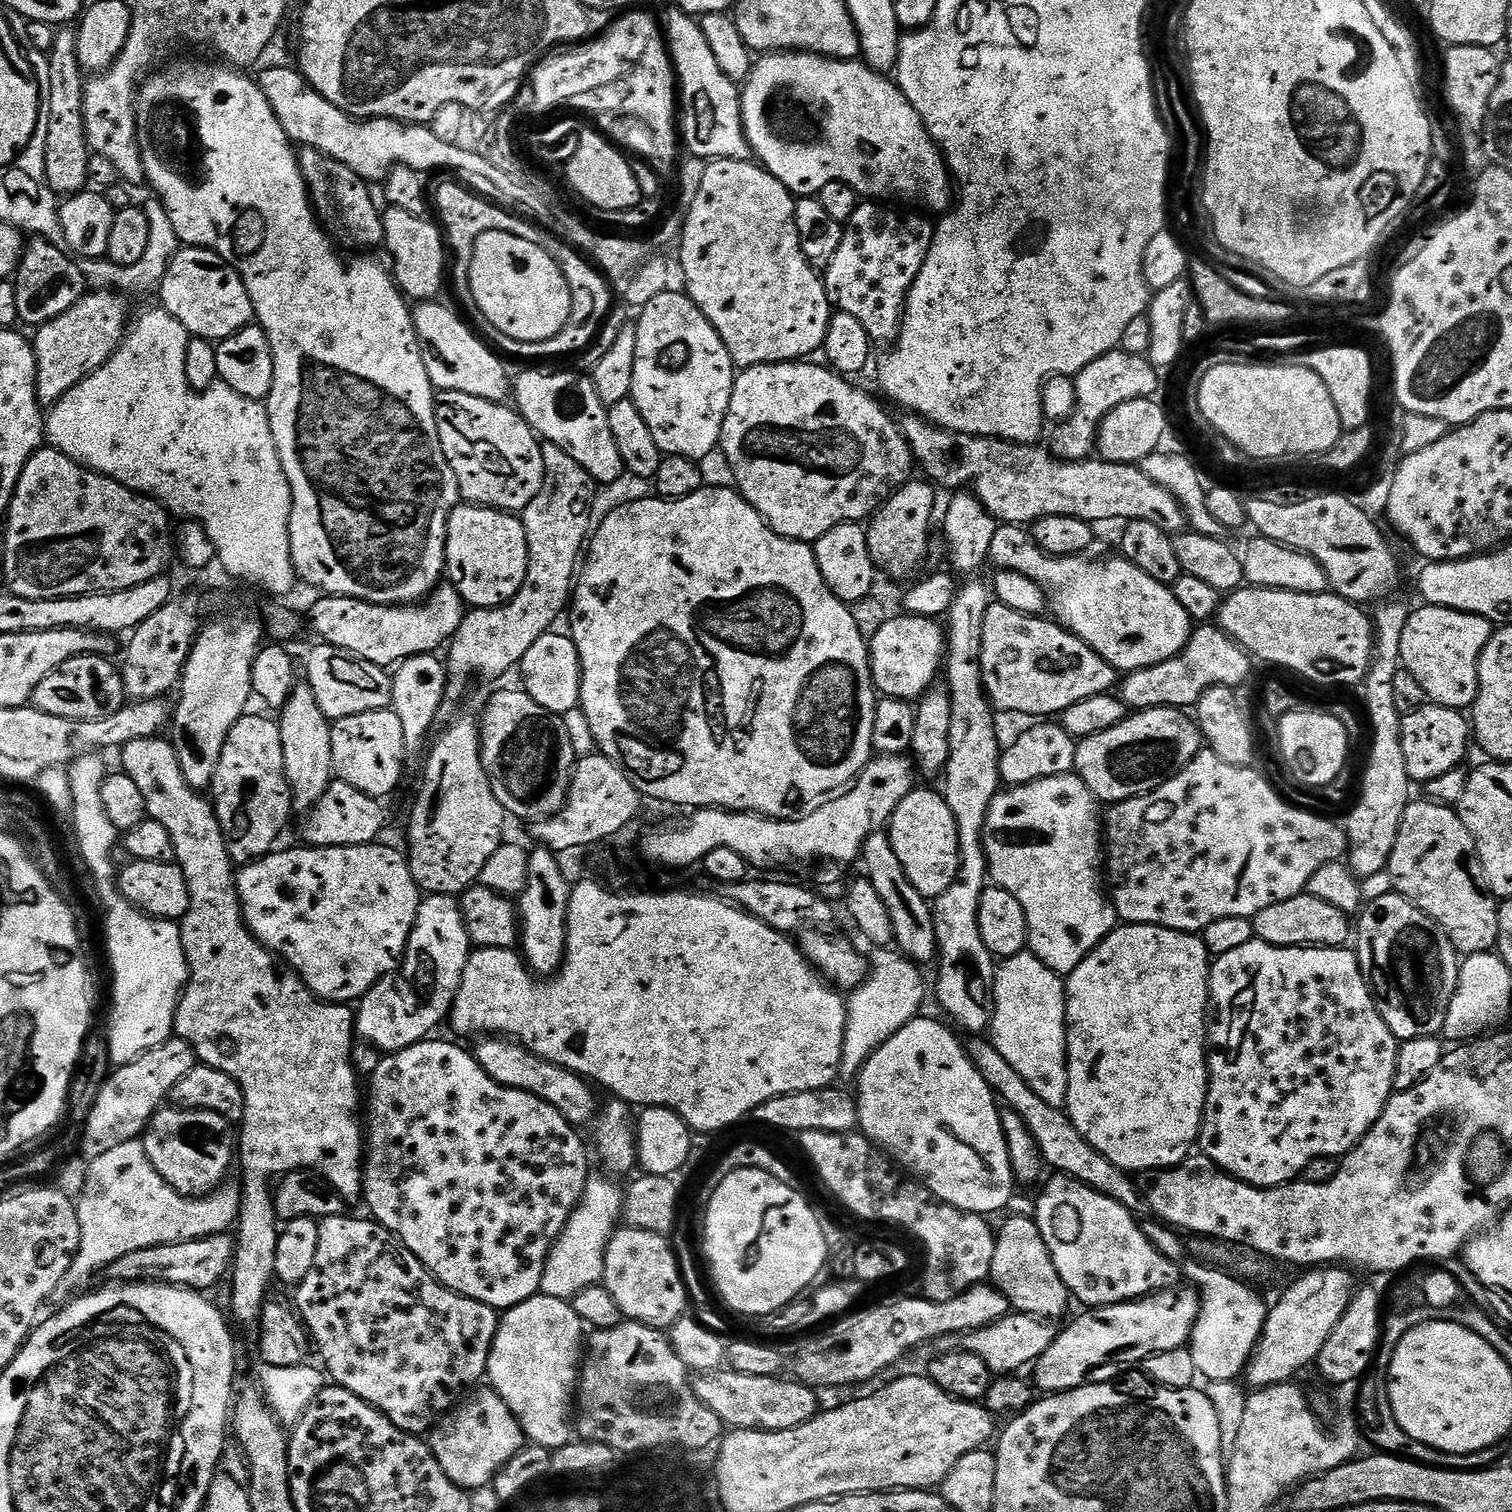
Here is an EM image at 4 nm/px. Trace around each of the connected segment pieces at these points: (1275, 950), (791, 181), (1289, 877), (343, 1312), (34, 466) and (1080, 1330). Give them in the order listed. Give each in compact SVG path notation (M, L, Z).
M1253 938L1246 942L1246 946L1230 950L1230 954L1215 957L1210 968L1210 1008L1214 1019L1210 1024L1208 1097L1200 1123L1198 1148L1234 1179L1252 1184L1255 1188L1281 1188L1284 1184L1293 1183L1299 1177L1296 1175L1306 1171L1315 1160L1324 1160L1327 1156L1347 1156L1372 1129L1374 1122L1378 1122L1396 1084L1398 1041L1377 1010L1372 990L1360 969L1360 960L1351 947L1279 948Z
M774 52L771 54L764 54L759 57L753 63L752 69L748 71L748 77L742 81L742 87L739 89L740 103L738 105L740 110L740 122L744 127L744 137L748 140L748 147L750 149L751 155L755 157L761 168L768 172L771 176L776 178L782 186L786 186L786 190L792 193L793 197L796 198L812 198L815 197L822 190L822 186L826 186L830 182L842 182L846 186L850 186L860 198L871 198L876 202L891 202L896 206L904 206L900 204L913 204L913 209L923 210L925 213L936 212L935 214L943 214L953 207L954 204L954 192L948 189L948 184L950 185L950 173L948 171L948 165L944 162L944 153L940 151L940 148L932 140L932 134L930 129L922 122L922 118L918 114L918 110L914 110L914 106L910 106L910 102L902 94L902 90L896 85L887 75L881 74L869 68L867 64L863 62L857 62L856 60L829 60L827 56L814 56L809 52Z
M1201 750L1201 752L1182 769L1174 778L1170 778L1161 788L1154 790L1149 796L1139 796L1113 804L1107 809L1102 820L1102 832L1106 837L1106 884L1110 889L1110 899L1116 908L1116 915L1126 924L1153 924L1169 928L1175 932L1203 933L1210 922L1218 922L1218 918L1254 917L1266 906L1274 906L1278 902L1286 902L1295 896L1305 895L1310 878L1322 870L1322 866L1335 864L1345 859L1348 851L1348 833L1332 820L1323 820L1312 812L1303 812L1292 804L1287 804L1272 789L1272 784L1256 772L1255 767L1239 768L1230 766L1230 762L1222 762L1218 754Z
M345 1214L319 1221L319 1226L318 1255L314 1258L314 1266L311 1268L310 1274L306 1274L306 1278L302 1278L302 1282L295 1285L296 1304L294 1303L294 1308L300 1319L304 1321L304 1327L308 1329L315 1351L317 1348L321 1358L324 1359L323 1367L326 1369L331 1383L350 1390L350 1394L362 1398L370 1406L377 1408L386 1418L390 1418L390 1422L394 1422L394 1426L398 1426L398 1430L410 1432L413 1436L419 1437L431 1433L440 1417L448 1415L469 1392L485 1379L490 1350L500 1325L497 1309L486 1306L477 1300L459 1296L457 1292L450 1290L446 1285L438 1283L426 1270L426 1266L422 1266L419 1258L394 1233L386 1230L371 1218L355 1220L351 1214Z
M41 446L26 462L18 478L18 486L8 504L6 519L8 519L8 525L4 528L4 580L8 584L5 585L12 595L22 598L62 598L63 596L81 596L87 592L126 590L155 576L165 575L169 571L168 563L174 560L174 532L171 527L168 529L170 516L164 505L153 500L151 496L143 496L141 492L130 490L122 482L104 476L101 472L91 472L89 468L83 468L81 464L74 462L69 456L51 446Z
M1177 1286L1171 1290L1154 1292L1150 1296L1143 1296L1141 1300L1127 1300L1124 1304L1111 1304L1105 1308L1084 1310L1073 1324L1057 1331L1054 1342L1050 1342L1050 1350L1042 1354L1034 1365L1036 1380L1034 1384L1041 1393L1055 1394L1069 1392L1080 1387L1089 1379L1088 1376L1095 1368L1108 1364L1111 1360L1124 1360L1128 1364L1139 1365L1146 1358L1154 1354L1166 1354L1168 1350L1178 1350L1189 1343L1195 1323L1198 1322L1200 1312L1200 1294L1192 1286Z

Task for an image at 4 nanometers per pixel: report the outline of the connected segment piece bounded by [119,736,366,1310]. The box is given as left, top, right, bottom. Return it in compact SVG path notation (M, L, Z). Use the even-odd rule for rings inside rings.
M151 736L150 738L142 738L138 742L130 742L129 744L123 745L122 751L119 753L120 760L122 763L122 771L126 773L130 778L134 778L134 783L138 785L138 790L142 790L142 798L146 798L146 810L148 811L148 819L149 820L157 820L158 822L162 822L162 826L166 826L167 832L170 834L170 838L174 842L174 854L176 855L175 863L180 865L180 869L182 870L182 874L184 875L184 881L186 882L186 886L188 887L188 912L185 914L183 920L179 921L180 926L180 937L182 938L182 946L184 947L184 953L186 954L186 958L188 959L188 983L184 985L184 991L180 998L180 1004L176 1007L176 1023L174 1025L174 1032L179 1039L185 1040L186 1042L190 1042L190 1046L196 1052L196 1059L201 1064L209 1064L211 1068L214 1070L222 1070L222 1074L230 1074L230 1078L234 1078L234 1082L238 1082L242 1086L242 1094L246 1098L246 1114L244 1115L244 1122L243 1124L239 1125L238 1128L238 1164L241 1164L244 1167L244 1184L242 1183L242 1195L240 1198L240 1218L238 1221L238 1229L240 1228L240 1236L238 1235L238 1239L236 1240L236 1258L232 1265L232 1270L230 1273L230 1281L232 1280L232 1304L236 1308L256 1308L256 1310L263 1309L266 1301L269 1299L268 1296L268 1287L271 1284L274 1284L274 1273L271 1267L264 1266L264 1268L252 1268L252 1232L264 1232L267 1230L268 1227L271 1226L272 1220L274 1221L274 1196L273 1193L270 1191L270 1184L268 1188L268 1179L273 1176L273 1178L279 1178L284 1175L285 1172L295 1172L297 1170L311 1170L321 1176L324 1177L325 1180L331 1184L332 1189L340 1195L346 1202L352 1202L352 1200L359 1201L361 1197L364 1195L364 1169L362 1167L362 1161L365 1159L366 1156L366 1136L365 1133L362 1131L362 1120L356 1117L356 1111L361 1111L362 1108L362 1088L360 1088L356 1083L358 1083L358 1077L356 1075L356 1071L354 1070L354 1066L352 1065L352 1049L354 1047L354 1012L348 1004L334 1004L326 1000L319 1000L315 994L307 988L304 983L302 982L302 978L295 972L294 969L289 968L287 964L284 963L283 960L279 959L275 952L271 952L268 948L264 947L263 944L260 943L259 940L256 939L255 934L250 931L247 924L244 923L244 912L240 908L240 899L238 898L238 890L236 889L236 872L234 871L234 865L232 859L230 858L230 854L228 853L228 843L224 841L224 835L222 834L222 830L220 829L220 823L218 822L218 818L216 817L216 810L215 807L207 799L204 800L199 791L197 789L192 788L190 786L190 782L186 782L186 778L182 774L182 770L180 769L180 763L178 762L178 758L176 757L176 747L171 744L167 739L164 738L157 738L155 736Z

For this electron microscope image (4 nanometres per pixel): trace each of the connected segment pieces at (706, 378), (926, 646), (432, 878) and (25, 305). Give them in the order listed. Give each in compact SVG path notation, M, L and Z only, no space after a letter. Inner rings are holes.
M667 290L658 294L648 305L641 307L638 314L640 314L640 320L637 319L635 321L637 345L634 346L634 368L630 399L634 402L634 406L638 406L638 414L642 414L642 418L646 420L646 426L650 426L650 434L654 434L654 442L658 442L661 453L670 456L685 456L687 460L704 462L704 459L712 451L717 451L720 443L726 410L730 410L730 394L738 375L737 369L734 367L730 354L726 350L722 338L714 330L712 323L703 316L698 310L696 303L683 291L674 292L674 290Z
M907 614L893 615L874 634L870 641L870 663L872 666L872 683L881 697L893 696L909 702L919 701L920 697L937 683L936 675L941 675L942 665L946 660L946 632L935 620L927 620L921 616Z
M475 715L464 716L453 719L447 725L448 728L440 737L435 737L434 743L431 745L430 751L427 753L428 765L424 768L424 781L420 784L420 793L416 796L416 805L412 808L412 817L408 820L408 848L406 847L406 855L408 857L408 865L410 866L410 874L414 874L414 882L419 886L421 893L431 894L433 896L455 896L459 897L466 889L472 887L479 881L482 874L482 866L486 866L486 862L490 862L490 858L494 854L494 850L498 850L498 846L505 839L504 836L504 820L506 821L506 813L503 806L498 802L498 798L494 798L493 783L489 780L486 770L482 766L482 754L480 753L480 726Z
M39 238L29 239L25 243L14 283L21 325L39 326L50 322L58 318L58 314L66 314L66 310L70 310L70 306L74 306L74 302L86 294L86 277L79 263L60 244L51 244Z

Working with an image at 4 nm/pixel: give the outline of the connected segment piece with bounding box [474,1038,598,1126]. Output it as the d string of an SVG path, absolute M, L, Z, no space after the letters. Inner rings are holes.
M484 1038L477 1044L480 1045L474 1048L475 1058L482 1070L490 1074L490 1078L494 1078L494 1082L534 1094L542 1102L554 1106L554 1110L558 1110L558 1114L562 1114L562 1118L566 1118L568 1124L588 1126L593 1123L598 1103L596 1104L596 1096L592 1093L593 1085L583 1076L577 1076L575 1072L538 1058L527 1048L508 1038Z

